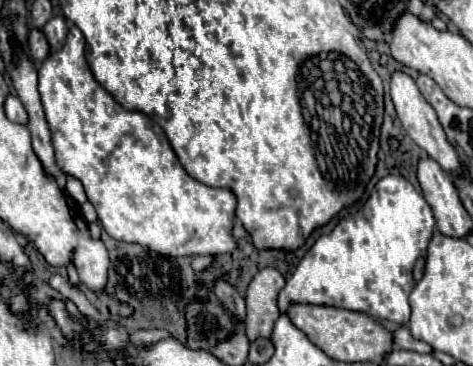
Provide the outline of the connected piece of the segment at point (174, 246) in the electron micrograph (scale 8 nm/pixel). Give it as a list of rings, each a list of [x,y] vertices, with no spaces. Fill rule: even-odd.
[[[69,26],[65,46],[53,52],[39,68],[39,94],[53,136],[57,166],[83,182],[89,202],[95,206],[99,222],[111,238],[135,242],[163,256],[227,254],[237,248],[233,238],[237,196],[229,188],[211,188],[191,178],[177,160],[165,132],[149,116],[125,110],[93,78],[85,60],[85,38],[77,26]]]

